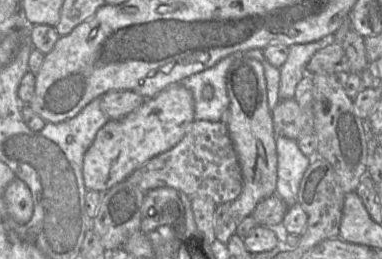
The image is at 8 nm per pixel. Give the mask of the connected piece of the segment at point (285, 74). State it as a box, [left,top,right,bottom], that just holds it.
[280,39,330,100]

